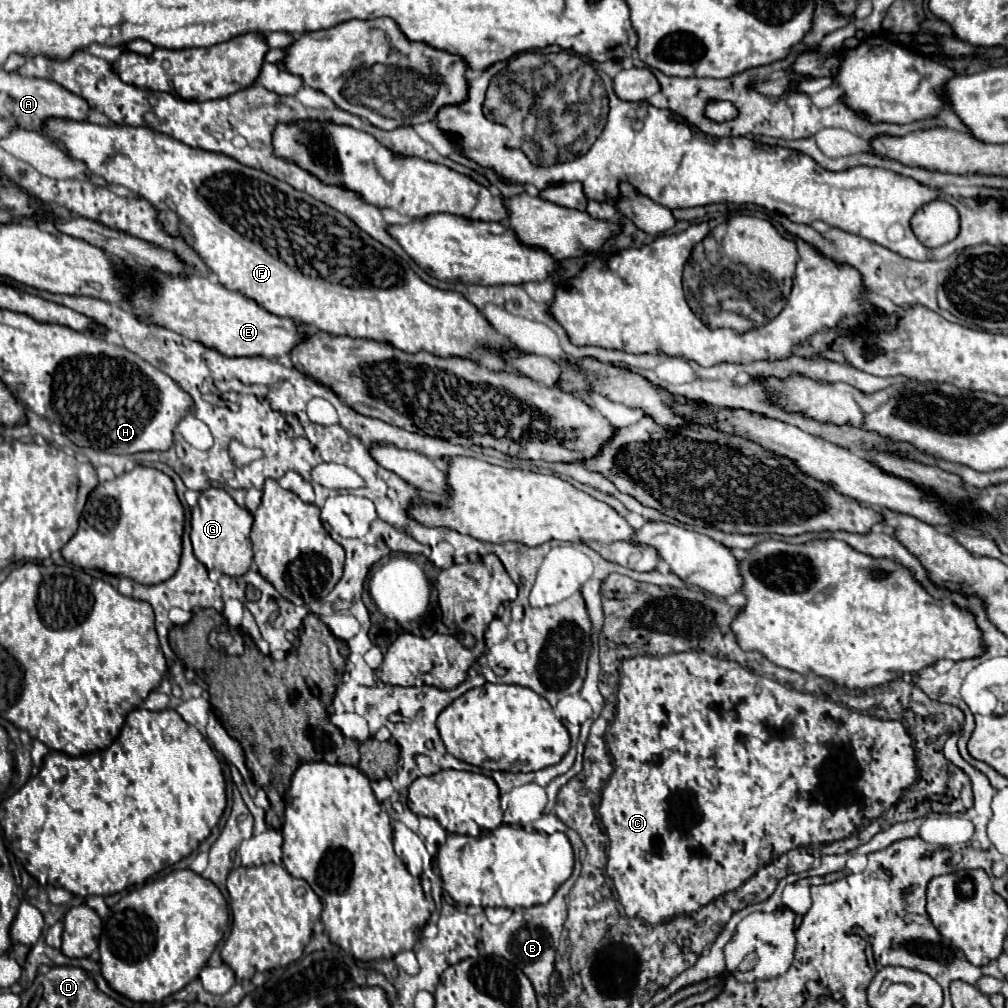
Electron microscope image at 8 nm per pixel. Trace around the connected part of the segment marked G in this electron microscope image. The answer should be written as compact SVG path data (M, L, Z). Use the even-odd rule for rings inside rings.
M210 487L200 493L198 505L191 512L190 523L190 541L194 547L194 557L202 565L230 577L240 577L248 571L252 563L252 543L248 537L252 527L252 515L246 507L236 505L236 501L224 489Z

